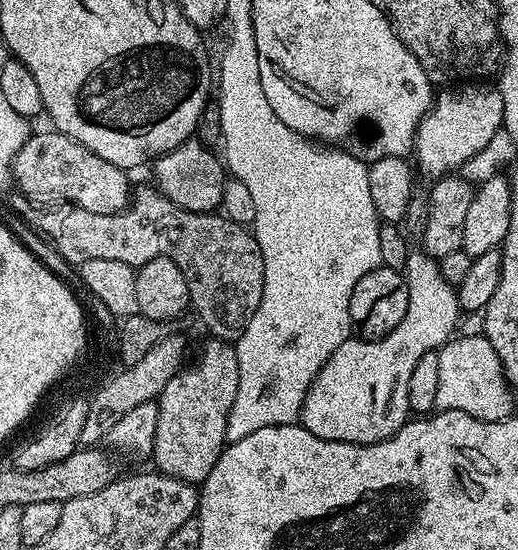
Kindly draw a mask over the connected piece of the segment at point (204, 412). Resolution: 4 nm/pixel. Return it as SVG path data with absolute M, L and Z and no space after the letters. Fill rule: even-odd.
M217 338L207 341L202 348L202 357L195 364L187 363L179 368L156 401L158 421L152 453L153 467L163 476L187 480L195 486L208 478L227 443L228 414L232 402L236 402L238 389L235 345Z

